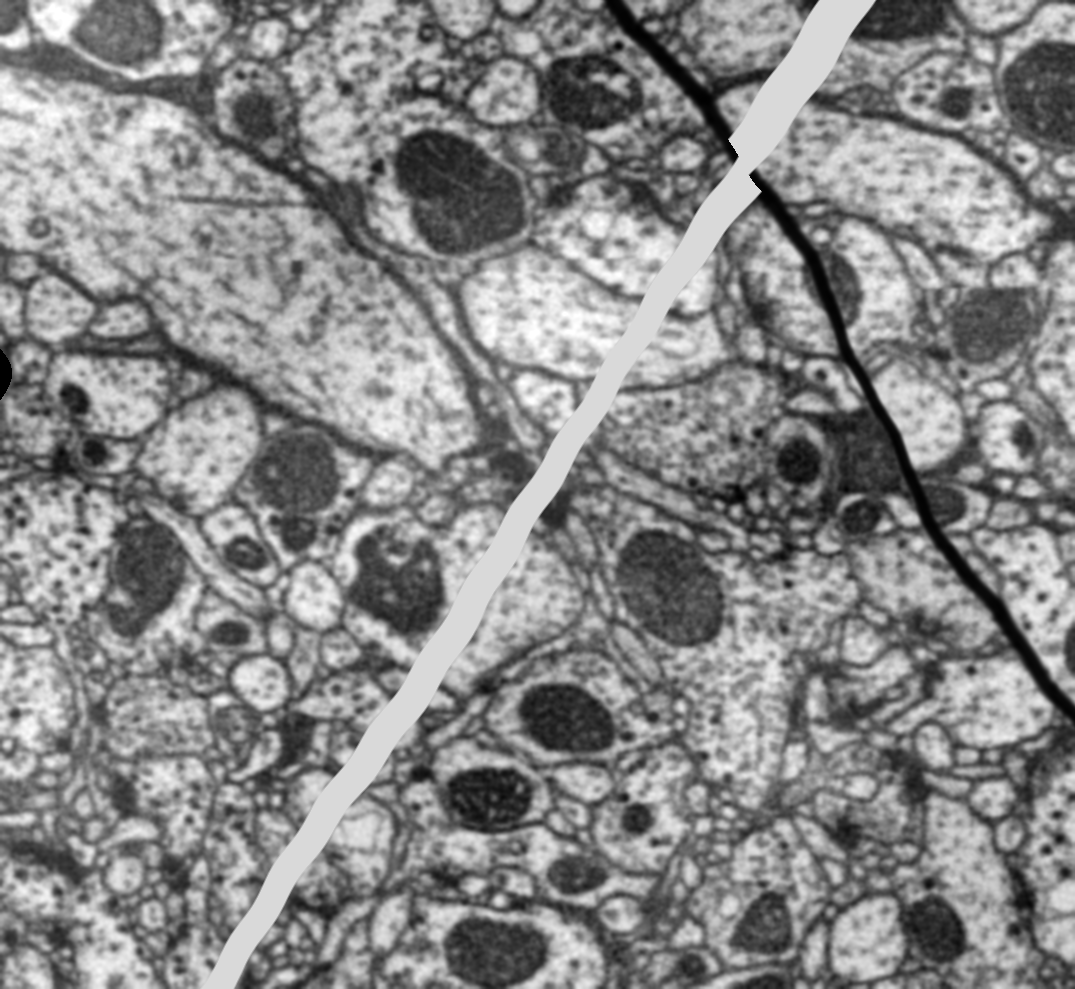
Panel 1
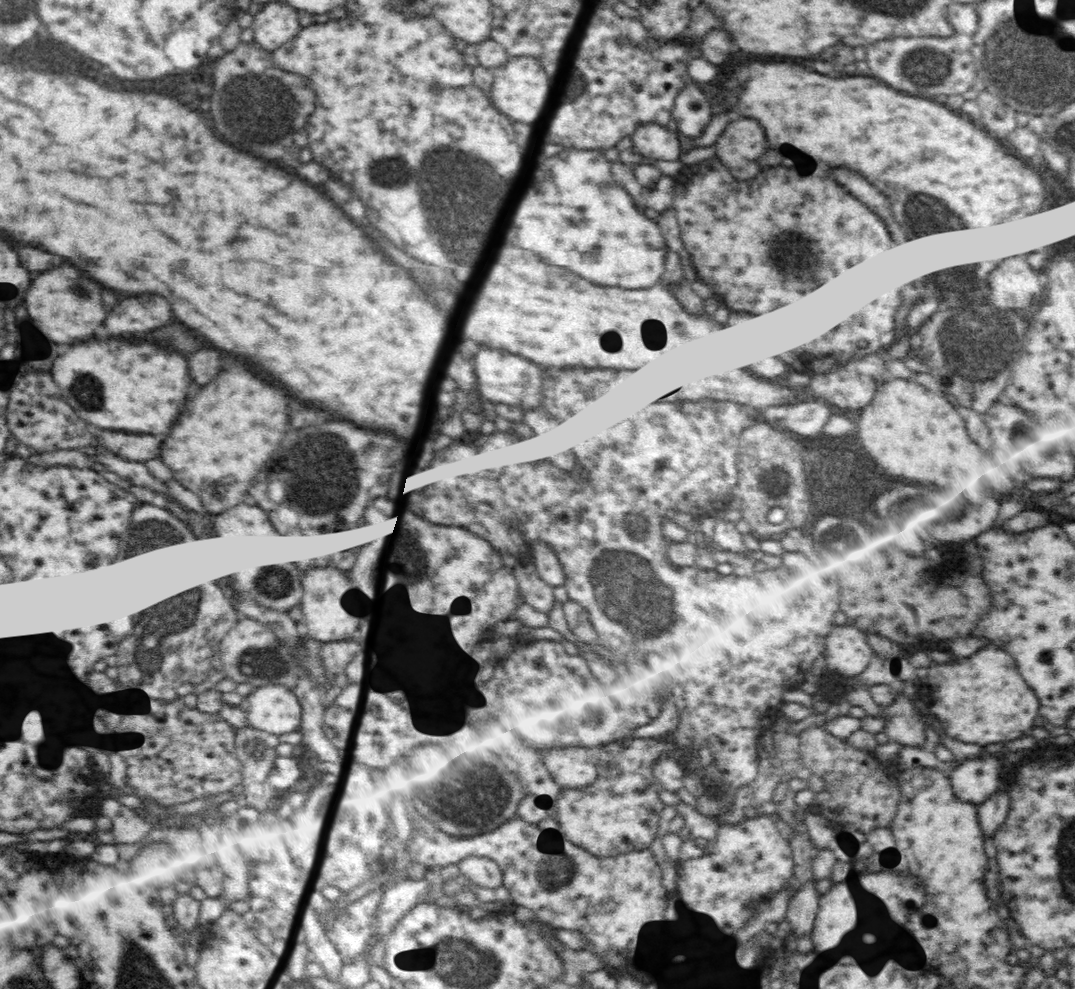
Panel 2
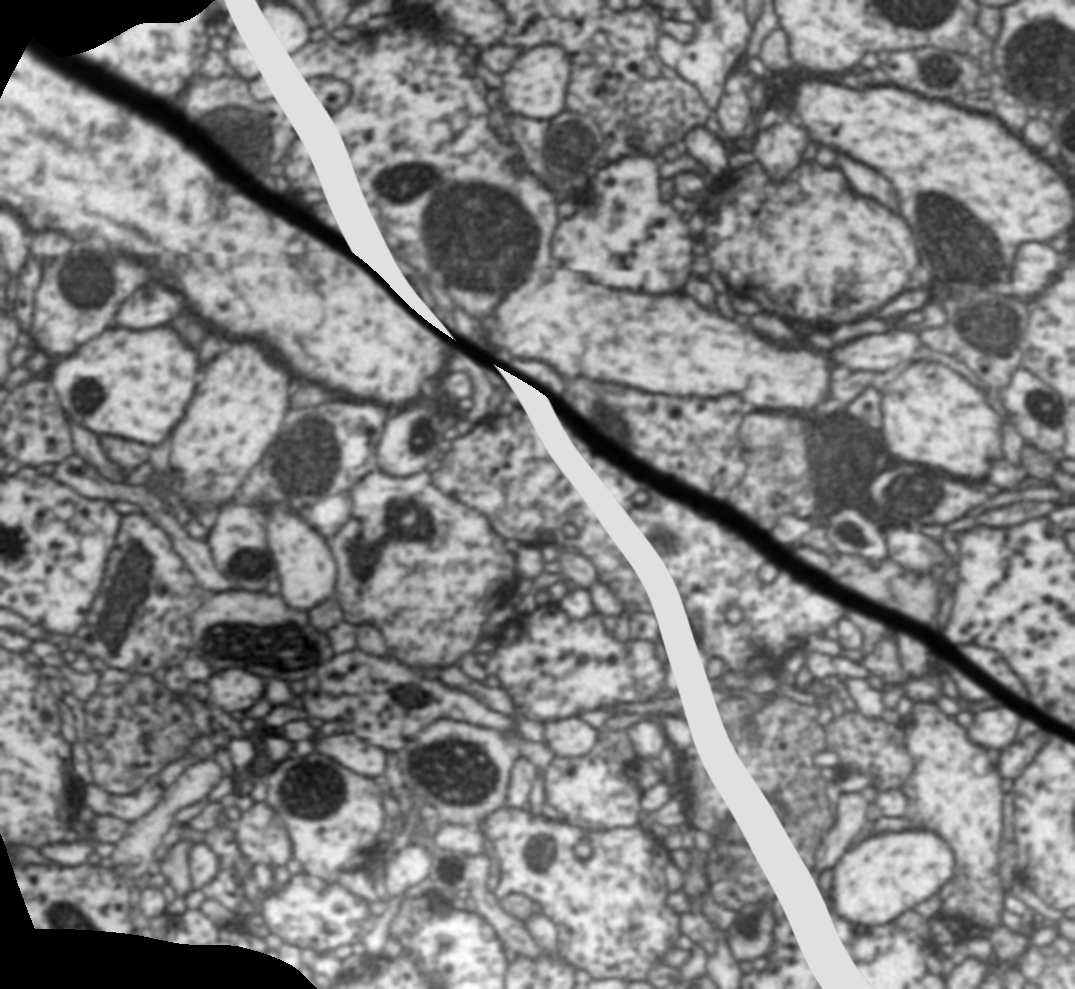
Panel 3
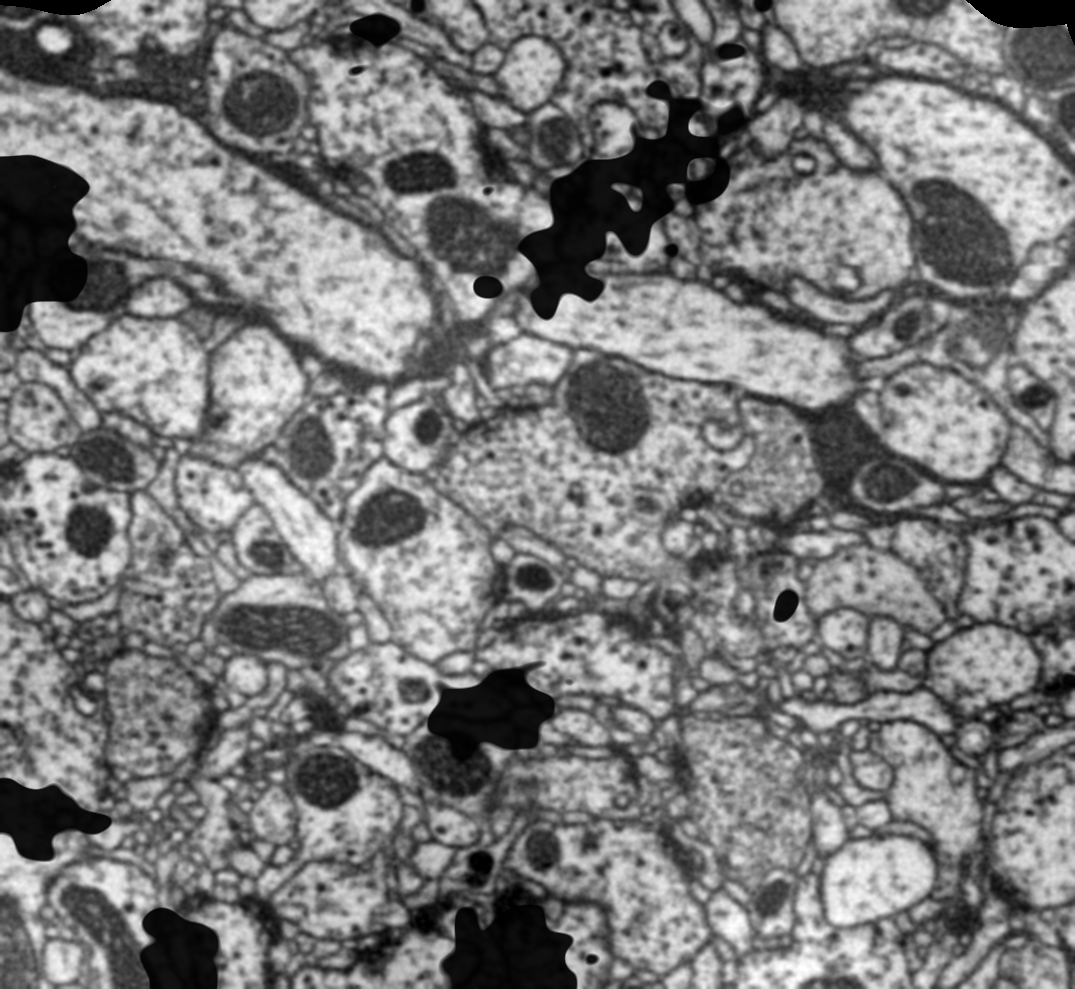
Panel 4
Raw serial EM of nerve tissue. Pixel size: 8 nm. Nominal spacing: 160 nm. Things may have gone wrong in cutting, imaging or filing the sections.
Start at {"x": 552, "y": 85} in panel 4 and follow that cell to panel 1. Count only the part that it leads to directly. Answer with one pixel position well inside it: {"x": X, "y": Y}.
{"x": 509, "y": 94}

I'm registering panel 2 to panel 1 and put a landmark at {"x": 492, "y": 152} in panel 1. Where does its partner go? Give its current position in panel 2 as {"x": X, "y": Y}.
{"x": 506, "y": 159}

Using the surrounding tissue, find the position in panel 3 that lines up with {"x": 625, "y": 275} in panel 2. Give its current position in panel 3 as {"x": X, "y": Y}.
{"x": 658, "y": 298}

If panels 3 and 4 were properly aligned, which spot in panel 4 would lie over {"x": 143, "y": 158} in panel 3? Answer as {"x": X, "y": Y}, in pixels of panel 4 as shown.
{"x": 132, "y": 180}

